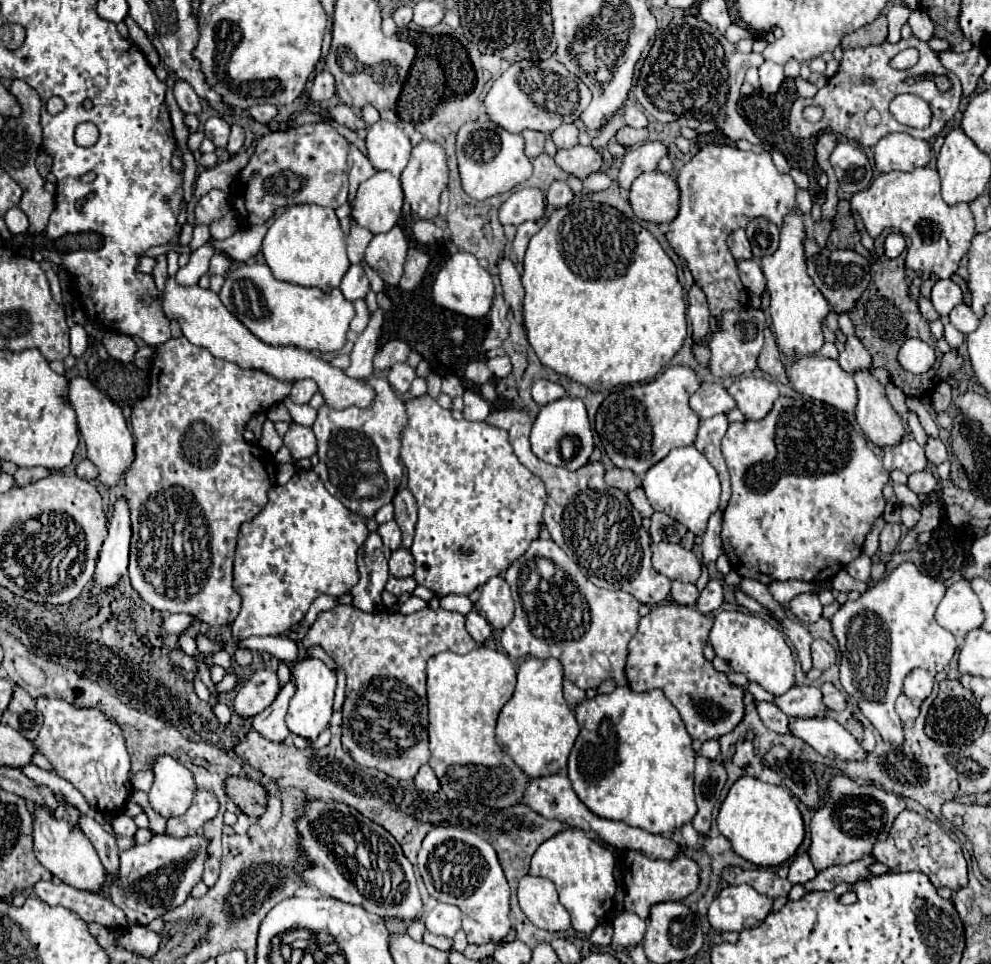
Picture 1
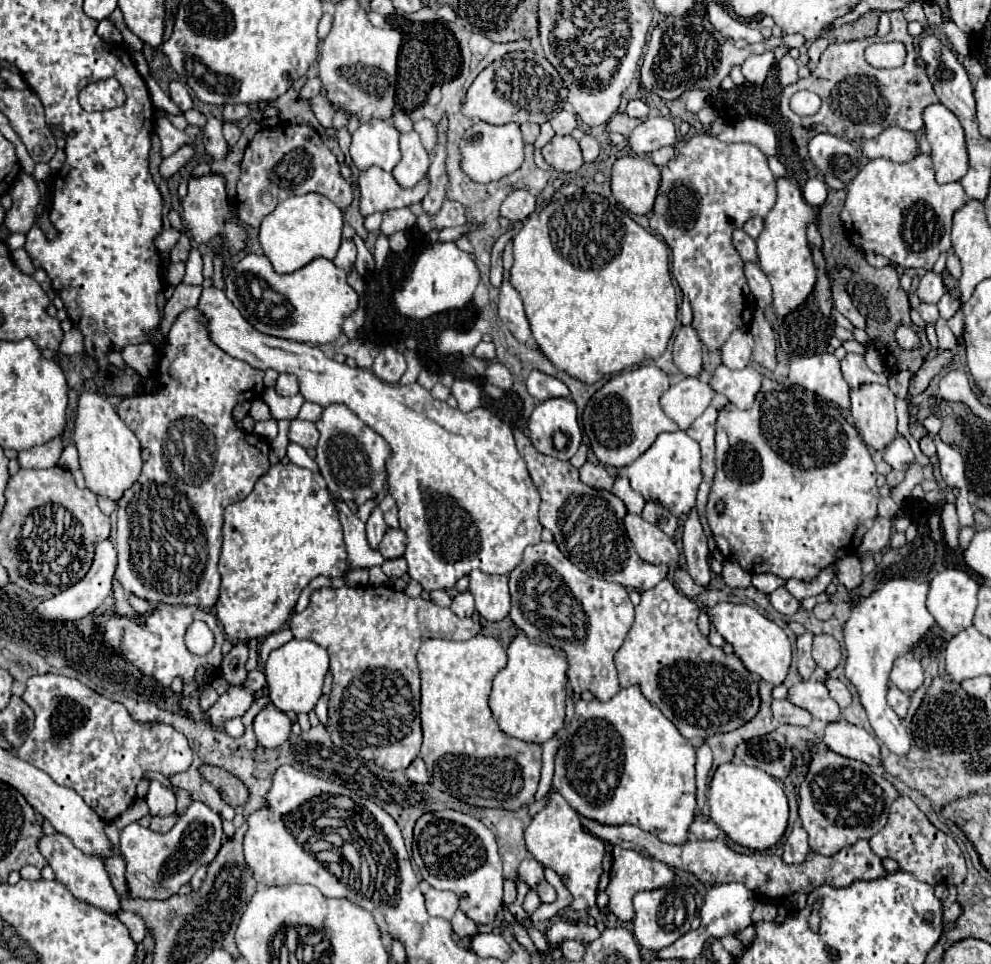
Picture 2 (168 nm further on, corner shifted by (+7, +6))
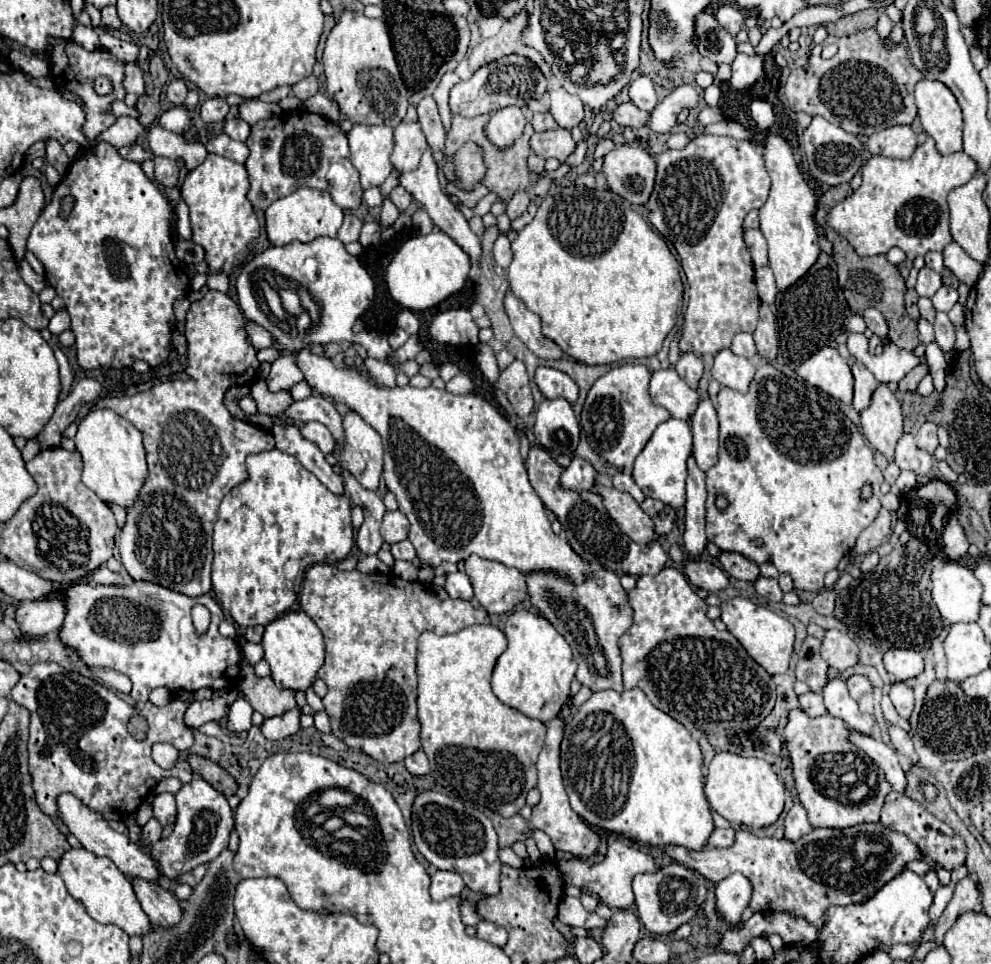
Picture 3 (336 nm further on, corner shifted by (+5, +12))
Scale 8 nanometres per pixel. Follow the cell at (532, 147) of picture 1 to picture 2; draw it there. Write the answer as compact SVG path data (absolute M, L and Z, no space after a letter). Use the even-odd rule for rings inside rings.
M522 124L522 136L524 136L524 142L526 144L534 144L534 140L538 138L540 134L540 126L538 124Z

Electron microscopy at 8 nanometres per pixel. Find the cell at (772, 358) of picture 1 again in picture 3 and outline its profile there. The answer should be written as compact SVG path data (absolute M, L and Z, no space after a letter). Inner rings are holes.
M768 304L760 306L760 322L754 330L754 342L758 348L758 354L772 362L778 354L778 332L776 332L776 318Z

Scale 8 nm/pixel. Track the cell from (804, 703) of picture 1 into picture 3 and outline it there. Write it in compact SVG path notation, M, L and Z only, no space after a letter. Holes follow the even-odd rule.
M840 678L828 680L826 686L822 688L822 698L824 698L824 706L826 706L828 714L842 718L852 730L858 730L864 734L872 732L874 716L862 714L858 710L858 704L850 698L844 680L840 680Z

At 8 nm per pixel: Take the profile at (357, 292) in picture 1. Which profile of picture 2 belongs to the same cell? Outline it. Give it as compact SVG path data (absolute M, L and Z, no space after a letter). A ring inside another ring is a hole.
M342 240L342 246L338 248L338 254L334 258L334 264L340 266L340 268L352 270L354 262L356 262L356 246L354 246L354 240Z

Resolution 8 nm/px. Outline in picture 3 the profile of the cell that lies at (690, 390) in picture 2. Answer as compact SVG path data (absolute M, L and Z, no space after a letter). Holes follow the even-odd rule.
M674 368L658 370L652 374L650 396L656 406L664 406L672 414L672 418L680 420L688 420L702 400L700 390L690 388L688 382L680 378Z

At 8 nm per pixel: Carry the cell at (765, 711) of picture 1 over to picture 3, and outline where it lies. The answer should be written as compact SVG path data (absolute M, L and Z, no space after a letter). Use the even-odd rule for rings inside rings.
M808 692L808 694L798 696L798 702L800 702L800 708L802 708L808 716L824 716L824 714L826 714L822 696L816 694L816 692Z

